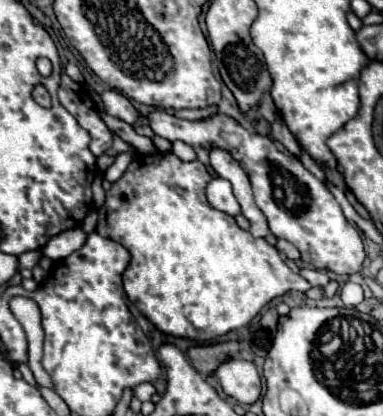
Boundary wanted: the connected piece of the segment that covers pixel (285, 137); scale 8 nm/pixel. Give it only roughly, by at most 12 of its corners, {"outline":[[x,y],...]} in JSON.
{"outline":[[282,119],[271,124],[271,136],[300,159],[300,147]]}

